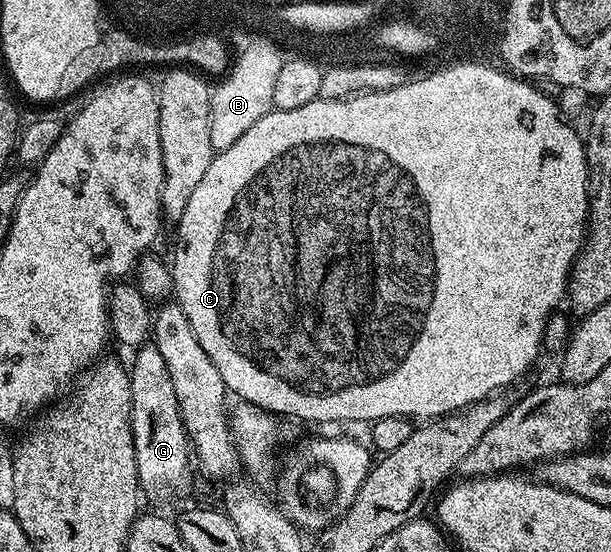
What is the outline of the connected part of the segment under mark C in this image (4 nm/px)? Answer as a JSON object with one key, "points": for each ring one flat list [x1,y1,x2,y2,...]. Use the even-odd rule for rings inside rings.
{"points":[[476,62,476,64,458,64,458,65,456,65,456,66,455,66,455,68,442,68,442,69,440,69,440,70,439,70,439,72,438,72,438,76,426,76,426,77,424,77,424,78,423,78,423,80,422,80,422,84,413,84,413,82,407,82,407,83,405,83,405,84,402,84,402,85,401,85,401,86,399,86,399,87,398,87,398,89,396,89,396,90,395,90,395,91,392,91,392,92,364,92,364,93,361,93,361,95,359,95,359,96,358,96,358,97,357,97,357,98,351,98,351,99,349,99,349,100,324,100,324,99,321,99,321,98,319,98,319,99,316,99,316,100,313,100,313,101,312,101,312,102,311,102,311,103,310,103,310,106,309,106,309,108,301,108,301,109,300,109,300,110,284,110,284,111,283,111,283,112,280,112,280,111,277,111,277,110,274,110,274,111,271,111,271,113,270,113,270,115,269,115,269,116,265,116,265,117,264,117,264,118,260,118,260,122,256,122,256,126,252,126,252,130,248,130,248,134,244,134,244,135,243,135,243,136,242,136,242,137,240,137,240,138,239,138,239,140,237,140,237,141,236,141,236,142,232,142,232,146,231,146,231,147,230,147,230,148,223,148,223,149,221,149,221,151,219,151,219,152,218,152,218,153,217,153,217,155,215,155,215,158,214,158,214,161,213,161,213,162,212,162,212,163,210,163,210,165,209,165,209,166,208,166,208,174,204,174,204,178,200,178,200,186,196,186,196,190,192,190,192,198,188,198,188,206,184,206,184,214,183,214,183,215,182,215,182,218,181,218,181,220,179,220,179,221,177,221,177,224,176,224,176,228,178,228,178,245,176,245,176,246,175,246,175,248,174,248,174,260,173,260,173,259,172,259,172,271,173,271,173,274,174,274,174,291,173,291,173,293,172,293,172,296,173,296,173,299,174,299,174,300,175,300,175,301,176,301,176,302,177,302,177,303,178,303,178,304,179,304,179,305,180,305,180,307,182,307,182,309,183,309,183,310,184,310,184,314,185,314,185,315,186,315,186,317,187,317,187,318,188,318,188,322,192,322,192,330,196,330,196,338,200,338,200,346,204,346,204,347,205,347,205,348,206,348,206,349,207,349,207,350,208,350,208,358,212,358,212,362,216,362,216,370,220,370,220,371,221,371,221,372,222,372,222,377,223,377,223,378,224,378,224,382,225,382,225,383,226,383,226,387,227,387,227,389,229,389,229,391,230,391,230,392,231,392,231,393,233,393,233,395,234,395,234,392,235,392,235,394,236,394,236,395,238,395,238,398,244,398,244,400,245,400,245,403,248,403,248,404,256,404,256,405,259,405,259,406,261,406,261,408,262,408,262,409,263,409,263,410,265,410,265,412,272,412,272,413,275,413,275,414,283,414,283,413,282,413,282,412,294,412,294,416,295,416,295,418,296,418,296,419,298,419,298,420,366,420,366,421,365,421,365,422,373,422,373,421,375,421,375,420,379,420,379,419,380,419,380,418,388,418,388,417,389,417,389,416,391,416,391,414,414,414,414,413,410,413,410,412,434,412,434,413,430,413,430,414,453,414,453,413,455,413,455,412,457,412,457,411,459,411,459,410,461,410,461,409,464,409,464,408,469,408,469,407,470,407,470,405,471,405,471,404,474,404,474,403,476,403,476,402,477,402,477,400,482,400,482,399,483,399,483,398,485,398,485,397,486,397,486,396,493,396,493,395,495,395,495,394,498,394,498,393,501,393,501,392,502,392,502,391,503,391,503,390,505,390,505,389,507,389,507,388,509,388,509,387,511,387,511,385,513,385,513,384,514,384,514,383,515,383,515,382,518,382,518,381,514,381,514,380,518,380,518,379,520,379,520,378,521,378,521,376,522,376,522,375,524,375,524,374,525,374,525,372,526,372,526,371,528,371,528,370,529,370,529,368,530,368,530,367,532,367,532,366,533,366,533,364,534,364,534,359,536,359,536,358,537,358,537,356,538,356,538,352,539,352,539,353,541,353,541,352,542,352,542,351,543,351,543,336,544,336,544,334,545,334,545,328,546,328,546,322,547,322,547,320,548,320,548,319,549,319,549,318,550,318,550,315,551,315,551,313,557,313,557,312,558,312,558,311,559,311,559,309,561,309,561,308,562,308,562,307,563,307,563,304,564,304,564,301,565,301,565,300,566,300,566,299,567,299,567,296,568,296,568,285,569,285,569,282,570,282,570,271,572,271,572,269,574,269,574,261,575,261,575,260,577,260,577,258,578,258,578,254,579,254,579,252,581,252,581,251,582,251,582,246,583,246,583,243,584,243,584,237,585,237,585,235,586,235,586,233,587,233,587,231,588,231,588,217,589,217,589,215,590,215,590,171,589,171,589,170,588,170,588,166,587,166,587,165,586,165,586,145,585,145,585,143,584,143,584,140,583,140,583,137,582,137,582,136,581,136,581,135,580,135,580,132,577,132,577,130,576,130,576,129,574,129,574,128,573,128,573,126,572,126,572,125,570,125,570,124,569,124,569,122,568,122,568,121,566,121,566,120,565,120,565,118,564,118,564,117,562,117,562,112,561,112,561,110,560,110,560,109,558,109,558,108,557,108,557,106,556,106,556,105,554,105,554,100,553,100,553,98,552,98,552,97,550,97,550,96,545,96,545,94,544,94,544,93,542,93,542,92,541,92,541,90,540,90,540,89,538,89,538,88,533,88,533,86,532,86,532,85,530,85,530,84,533,84,533,83,530,83,530,82,527,82,527,81,526,81,526,80,525,80,525,79,522,79,522,78,519,78,519,77,518,77,518,76,517,76,517,75,514,75,514,74,511,74,511,73,510,73,510,72,509,72,509,71,506,71,506,70,503,70,503,71,498,71,498,70,497,70,497,69,495,69,495,68,493,68,493,67,491,67,491,66,487,66,487,65,486,65,486,64,485,64,485,63,482,63,482,62]]}

